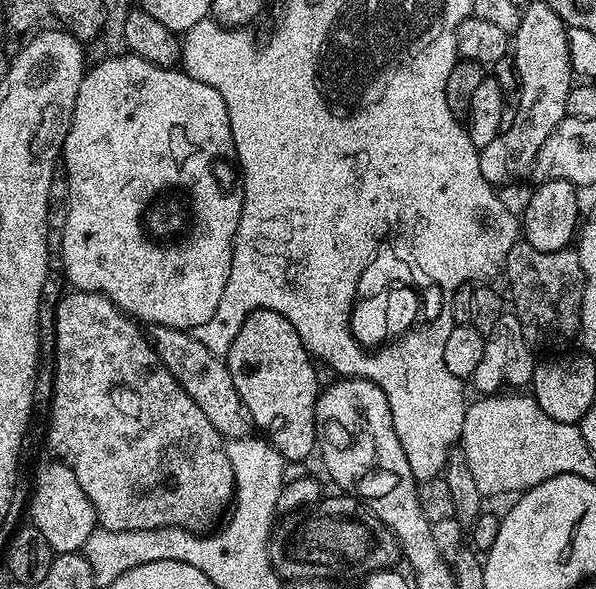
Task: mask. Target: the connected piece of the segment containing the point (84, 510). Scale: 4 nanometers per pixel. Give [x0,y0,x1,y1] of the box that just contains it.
[28,461,98,554]

